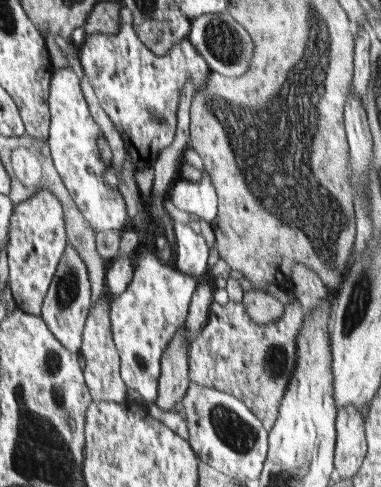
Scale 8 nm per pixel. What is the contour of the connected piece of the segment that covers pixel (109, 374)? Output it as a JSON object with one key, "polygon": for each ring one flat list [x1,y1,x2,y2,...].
{"polygon":[[105,290,97,303,91,302,89,314,85,319,85,325,83,325,83,341,81,341,79,354,85,358,84,379,88,386,88,392,92,396,92,401,124,403,132,394,120,375,120,356,115,341,113,341,111,313,109,313,112,297]]}

